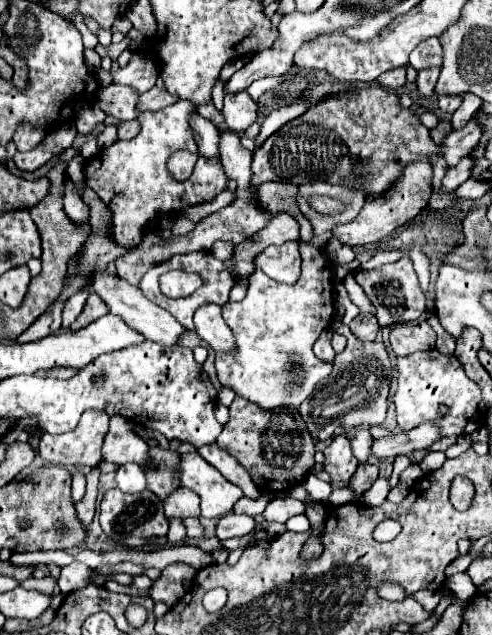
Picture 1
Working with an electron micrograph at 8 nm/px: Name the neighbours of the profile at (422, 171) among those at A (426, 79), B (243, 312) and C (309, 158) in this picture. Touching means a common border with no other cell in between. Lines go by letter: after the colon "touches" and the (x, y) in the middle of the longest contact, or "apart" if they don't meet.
A: apart
B: touches (351, 220)
C: touches (396, 179)

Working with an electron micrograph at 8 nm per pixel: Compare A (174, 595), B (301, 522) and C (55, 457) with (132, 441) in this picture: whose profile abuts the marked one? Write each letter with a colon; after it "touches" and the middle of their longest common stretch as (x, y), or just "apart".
A: apart
B: apart
C: touches (103, 439)

